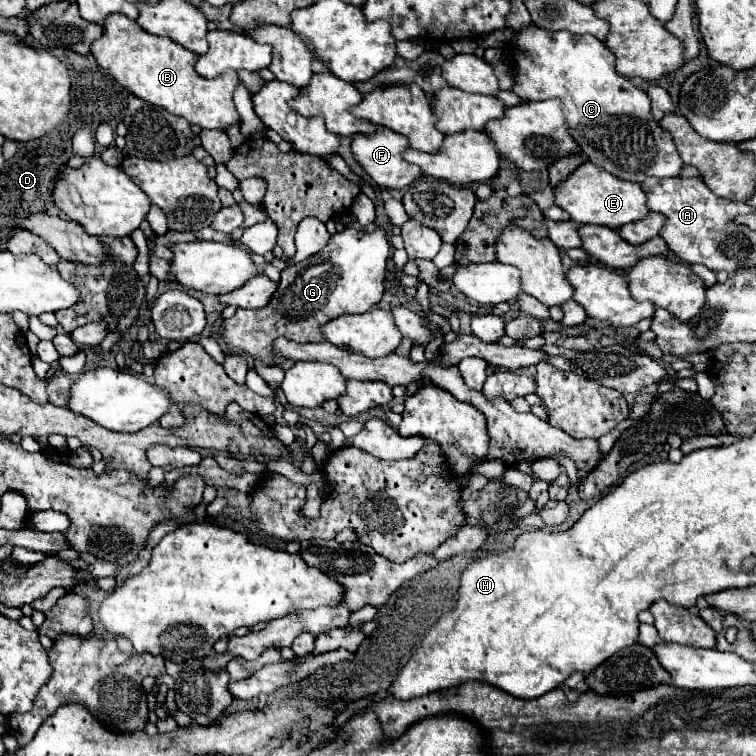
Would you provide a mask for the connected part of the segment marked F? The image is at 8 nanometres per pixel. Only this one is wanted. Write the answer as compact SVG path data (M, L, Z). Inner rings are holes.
M379 127L377 133L373 133L373 135L353 135L353 145L351 145L351 151L353 151L357 163L383 189L403 189L407 185L411 185L413 181L421 179L421 167L411 165L403 159L403 153L407 149L409 149L409 141L403 135L393 133L385 127Z

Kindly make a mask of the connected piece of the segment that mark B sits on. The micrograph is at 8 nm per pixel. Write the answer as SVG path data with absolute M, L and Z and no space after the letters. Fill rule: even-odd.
M115 13L105 19L105 31L101 39L91 45L91 53L95 55L97 63L125 89L151 105L185 117L189 123L195 123L203 129L225 131L241 121L233 103L233 93L241 83L237 71L225 71L215 79L205 79L195 73L195 63L199 59L197 53L173 43L169 37L149 35L137 25L137 21L127 19L125 15Z

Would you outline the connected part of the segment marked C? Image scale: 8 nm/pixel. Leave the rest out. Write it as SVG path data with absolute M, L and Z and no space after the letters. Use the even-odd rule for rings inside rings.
M537 25L523 27L519 35L511 41L509 53L513 53L515 59L515 85L513 91L523 101L535 101L535 99L549 99L557 97L563 101L565 119L571 127L573 139L579 143L581 151L599 167L613 173L619 179L625 181L637 181L643 183L647 177L677 177L683 169L683 159L669 135L669 131L661 129L657 121L651 117L651 99L649 95L635 87L627 77L619 75L615 71L615 55L609 51L609 47L595 39L593 35L573 35L569 31L545 31Z

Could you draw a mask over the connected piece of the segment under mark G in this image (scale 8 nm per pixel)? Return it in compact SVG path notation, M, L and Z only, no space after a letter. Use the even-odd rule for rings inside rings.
M349 227L335 233L319 255L281 271L281 281L267 307L237 309L233 317L225 319L219 339L227 345L229 353L249 353L265 365L287 365L285 357L275 355L273 341L285 337L295 343L321 343L325 341L321 333L323 323L345 313L365 313L375 307L385 291L385 261L389 253L385 229L359 235L357 227Z

